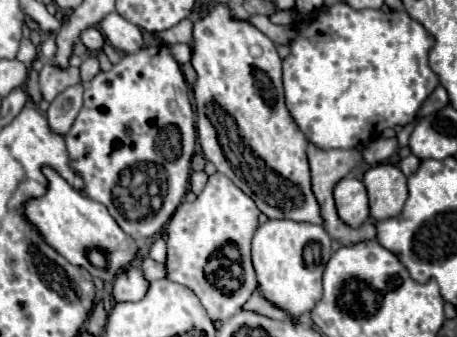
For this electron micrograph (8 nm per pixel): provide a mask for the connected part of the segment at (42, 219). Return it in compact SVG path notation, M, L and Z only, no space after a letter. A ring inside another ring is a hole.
M42 168L42 172L50 180L48 192L44 198L34 198L34 200L26 202L24 216L28 218L28 222L32 222L36 226L38 232L42 232L46 242L50 242L50 246L54 246L54 250L58 250L70 264L86 268L94 278L112 282L116 278L116 274L122 268L126 268L128 264L132 264L134 258L138 256L136 242L118 226L118 222L110 216L110 212L104 204L74 190L52 168ZM90 248L98 248L98 250L106 252L108 268L96 268L90 264L90 260L86 256Z

